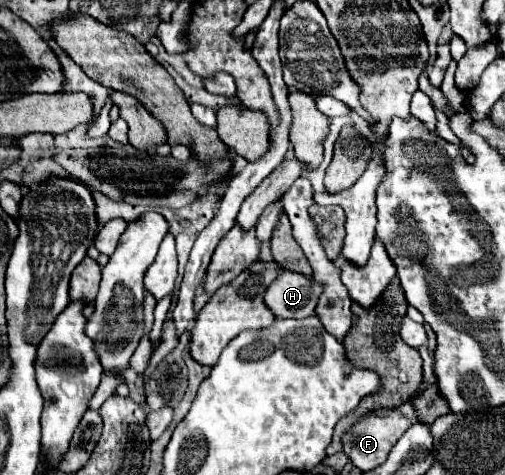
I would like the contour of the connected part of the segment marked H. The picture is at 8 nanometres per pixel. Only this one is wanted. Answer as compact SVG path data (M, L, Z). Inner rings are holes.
M285 270L267 288L265 304L277 318L307 318L315 314L323 284L311 276Z

